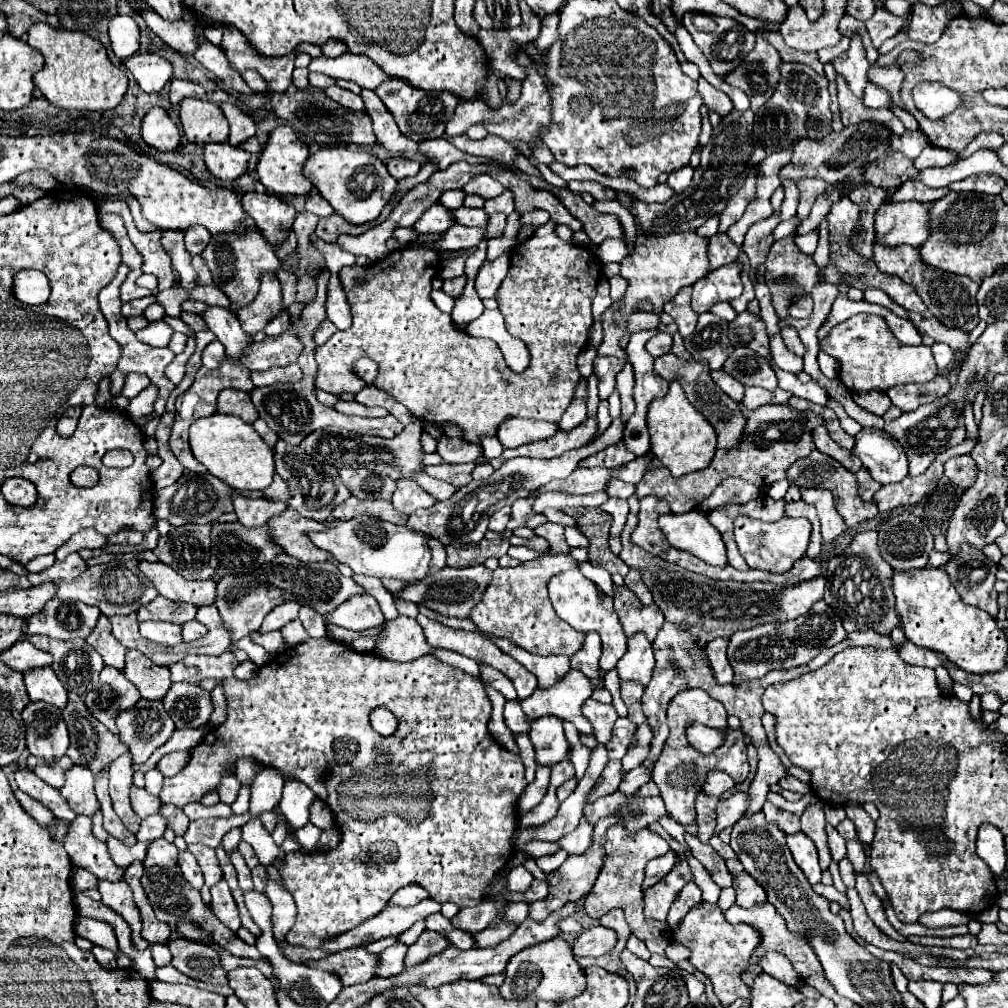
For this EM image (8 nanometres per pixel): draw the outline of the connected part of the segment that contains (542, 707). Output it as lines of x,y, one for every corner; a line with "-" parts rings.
570,670
554,686
538,686
536,694
532,694
520,704
530,722
544,714
556,714
562,720
570,720
578,728
578,732
592,734
592,726
580,712
584,700
590,698
592,693
592,684
588,682
588,678
578,670

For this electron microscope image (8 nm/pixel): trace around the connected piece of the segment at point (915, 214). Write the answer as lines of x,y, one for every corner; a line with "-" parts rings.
884,202
876,214
876,240
886,246
922,246
930,238
930,202

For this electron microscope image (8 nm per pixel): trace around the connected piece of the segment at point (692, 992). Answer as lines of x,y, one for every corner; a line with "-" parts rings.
682,972
682,978
684,978
684,982
686,982
690,1002
696,1002
696,1000
704,994
704,984
702,984
694,974
688,974
688,972

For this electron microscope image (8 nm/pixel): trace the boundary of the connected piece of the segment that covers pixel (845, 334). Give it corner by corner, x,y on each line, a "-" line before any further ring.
858,314
836,324
830,334
820,340
820,348
840,362
842,372
838,376
850,392
886,392
892,386
900,384
930,382
938,374
934,356
928,346
906,346
898,342
898,338
890,332
886,320
872,314

